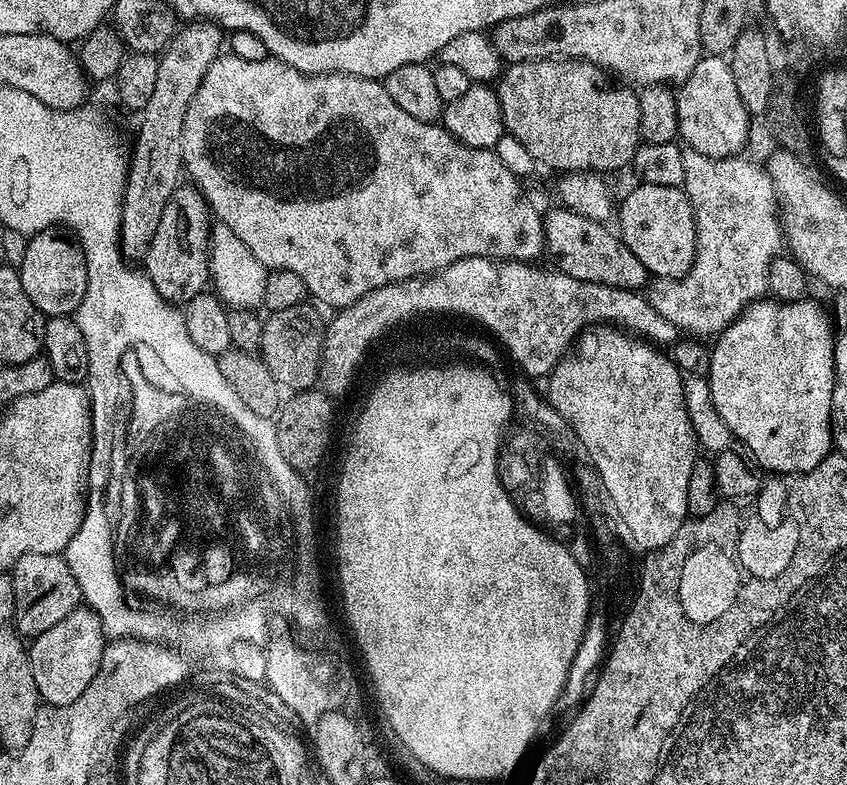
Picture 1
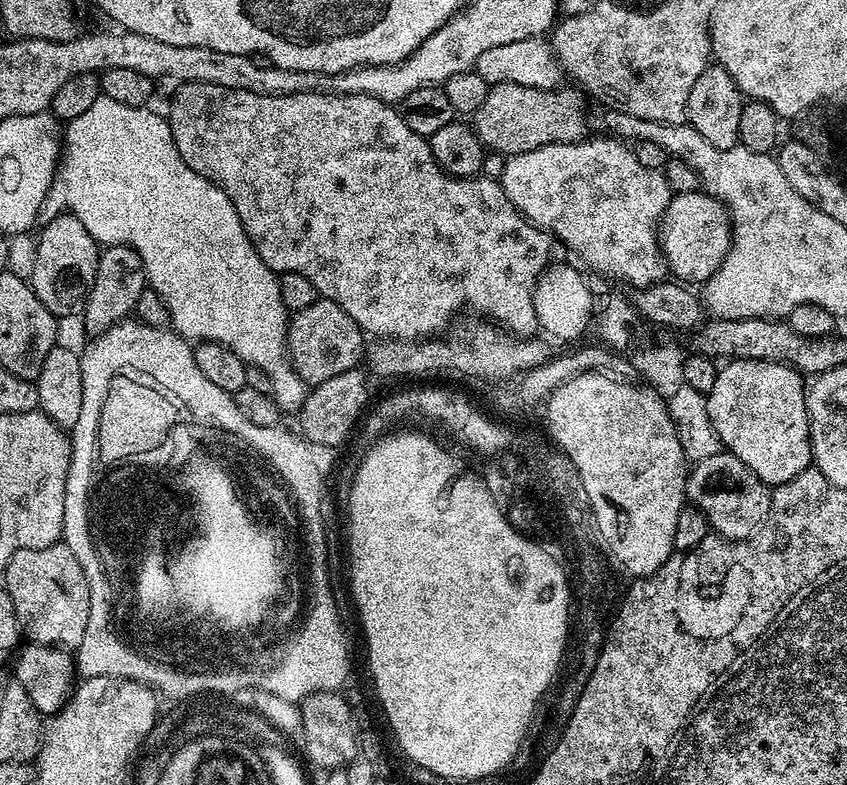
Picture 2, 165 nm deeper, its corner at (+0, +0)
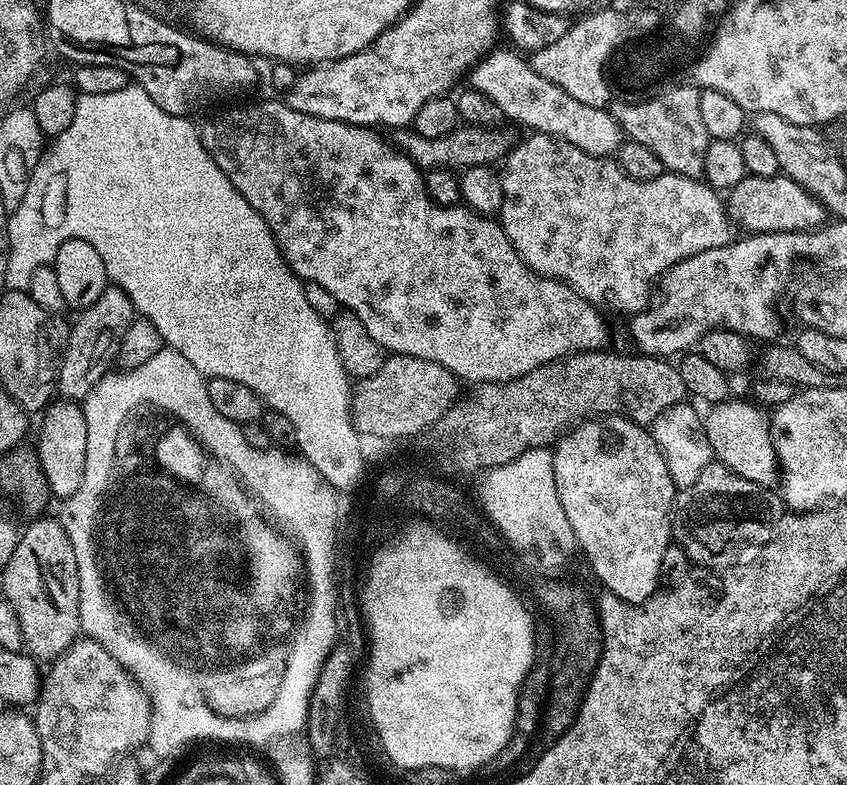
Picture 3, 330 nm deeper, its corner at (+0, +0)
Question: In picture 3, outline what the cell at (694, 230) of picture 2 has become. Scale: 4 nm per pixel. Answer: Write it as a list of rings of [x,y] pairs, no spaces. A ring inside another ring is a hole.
[[[777,174],[772,177],[746,175],[738,186],[730,189],[726,207],[728,215],[745,233],[753,232],[806,232],[825,223],[826,209],[798,182],[789,176]]]

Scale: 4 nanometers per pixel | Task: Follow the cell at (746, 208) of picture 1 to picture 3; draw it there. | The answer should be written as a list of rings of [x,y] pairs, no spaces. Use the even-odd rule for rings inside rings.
[[[497,46],[470,69],[471,87],[486,94],[486,98],[498,106],[501,117],[508,119],[509,116],[514,123],[525,124],[532,132],[570,142],[570,146],[578,146],[578,150],[586,150],[586,154],[608,156],[615,153],[622,143],[622,129],[608,108],[577,102],[566,94],[566,90],[558,90],[554,82],[546,82],[546,78],[542,78],[519,51],[509,51]]]

